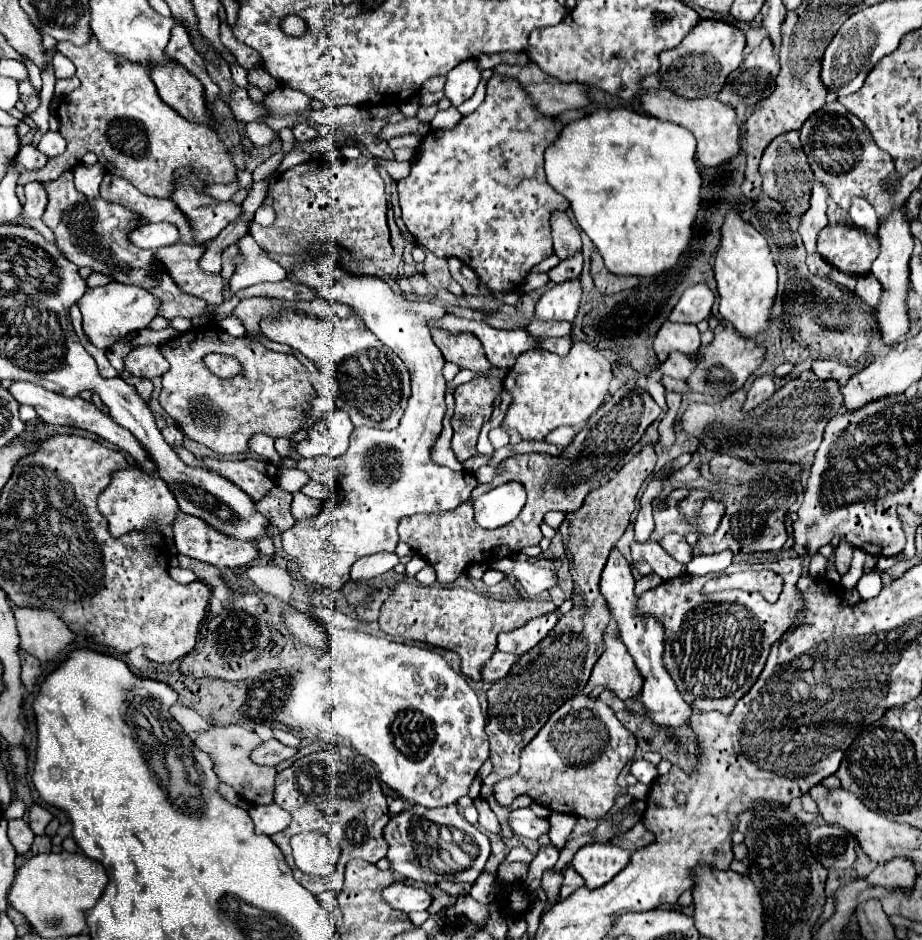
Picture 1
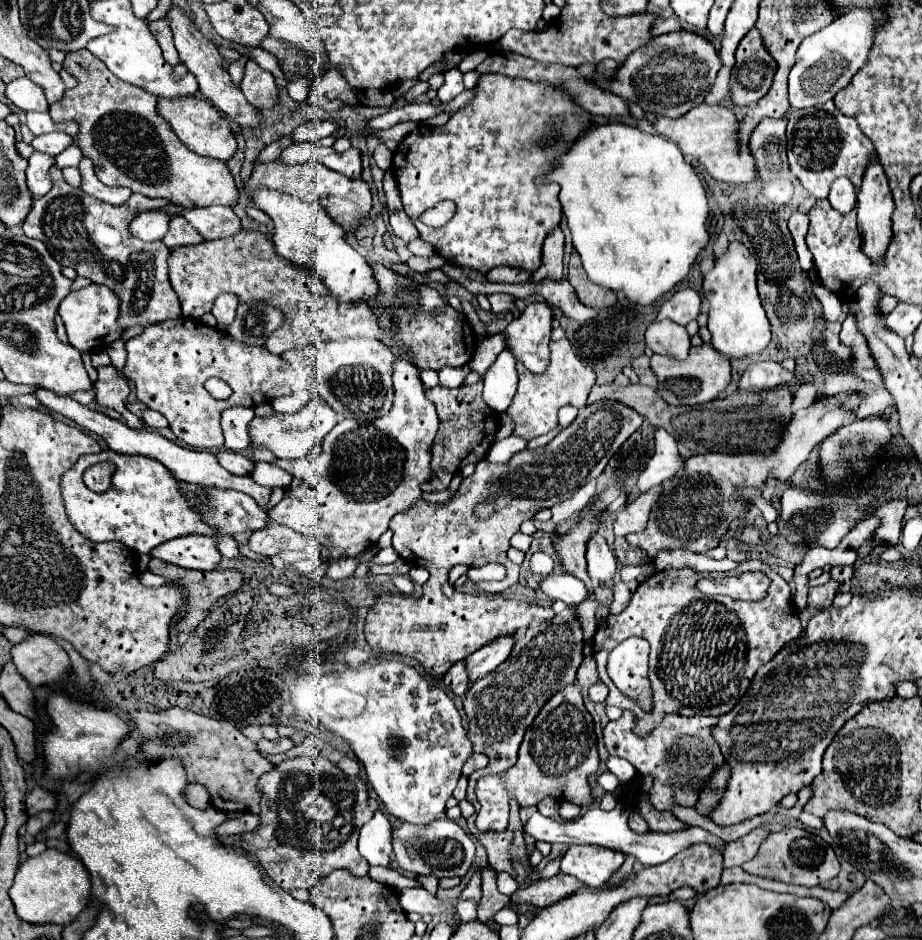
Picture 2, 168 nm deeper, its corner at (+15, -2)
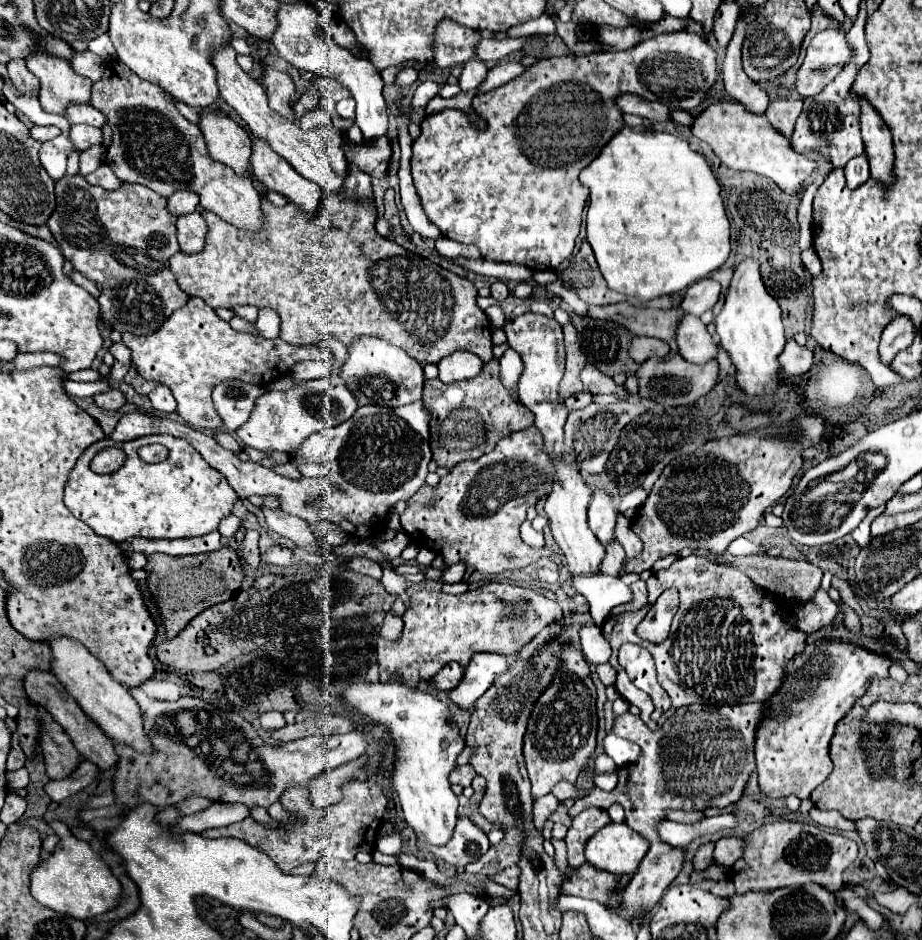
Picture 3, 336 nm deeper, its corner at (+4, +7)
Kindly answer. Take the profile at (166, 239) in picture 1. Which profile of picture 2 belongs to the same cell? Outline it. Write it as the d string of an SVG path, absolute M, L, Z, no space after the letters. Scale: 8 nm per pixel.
M150 210L150 212L138 214L132 220L130 230L136 238L140 238L144 242L154 242L154 240L164 238L164 234L170 228L170 220L172 220L172 214L168 214L164 210Z

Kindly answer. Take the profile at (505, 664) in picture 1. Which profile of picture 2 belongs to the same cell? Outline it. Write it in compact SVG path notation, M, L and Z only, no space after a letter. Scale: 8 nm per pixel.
M456 662L444 676L442 676L442 682L458 696L466 694L468 688L470 688L470 680L468 680L468 672L466 672L466 666L464 662Z

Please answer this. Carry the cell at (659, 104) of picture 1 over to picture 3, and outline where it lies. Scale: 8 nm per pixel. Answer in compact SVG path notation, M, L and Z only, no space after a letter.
M739 101L711 103L691 123L691 133L705 141L713 153L735 171L753 171L773 179L785 193L795 193L801 183L817 169L817 163L807 155L799 155L791 149L791 143L771 129L765 115L755 115L745 109Z

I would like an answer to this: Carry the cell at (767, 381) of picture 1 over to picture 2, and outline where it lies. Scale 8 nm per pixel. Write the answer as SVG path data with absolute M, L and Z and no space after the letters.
M754 362L746 368L740 390L752 390L752 392L764 392L778 386L788 384L794 378L794 372L788 372L780 362Z

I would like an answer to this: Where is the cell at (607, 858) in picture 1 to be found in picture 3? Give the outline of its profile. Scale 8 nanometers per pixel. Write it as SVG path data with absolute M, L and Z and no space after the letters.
M623 823L605 825L585 845L587 863L613 875L633 873L645 853L647 841Z

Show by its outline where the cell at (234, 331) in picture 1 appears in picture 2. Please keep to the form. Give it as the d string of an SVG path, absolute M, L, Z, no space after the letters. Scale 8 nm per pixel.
M220 294L214 302L212 314L218 320L218 324L232 324L234 316L236 316L236 308L238 308L238 300L236 296L230 294Z

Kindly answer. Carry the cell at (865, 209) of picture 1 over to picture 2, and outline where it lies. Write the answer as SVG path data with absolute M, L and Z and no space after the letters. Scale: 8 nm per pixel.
M836 178L836 182L832 182L828 200L838 212L846 214L856 206L856 188L852 182L848 182L848 178Z

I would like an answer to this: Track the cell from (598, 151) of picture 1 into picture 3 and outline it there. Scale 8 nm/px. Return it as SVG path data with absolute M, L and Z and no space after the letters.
M623 127L591 165L579 173L579 181L589 189L587 241L595 251L595 259L609 289L651 301L659 295L687 289L727 261L729 219L725 215L721 187L703 155L689 149L685 139L653 129L637 131Z

